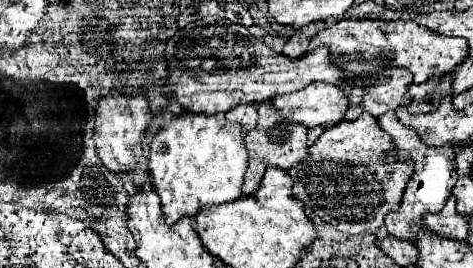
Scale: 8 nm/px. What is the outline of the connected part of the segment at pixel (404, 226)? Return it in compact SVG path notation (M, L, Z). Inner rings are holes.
M394 111L384 113L382 117L378 117L378 125L394 139L394 151L390 155L398 155L398 157L408 157L414 161L414 175L410 177L404 195L402 195L402 203L396 211L386 213L384 223L388 233L394 233L394 237L402 237L402 239L410 239L414 241L414 233L416 227L422 225L422 215L424 213L438 213L442 209L442 205L448 201L448 197L452 195L452 187L456 183L456 163L454 163L454 145L442 145L442 147L434 147L434 145L426 145L422 143L420 135L416 129L406 127L398 121Z

